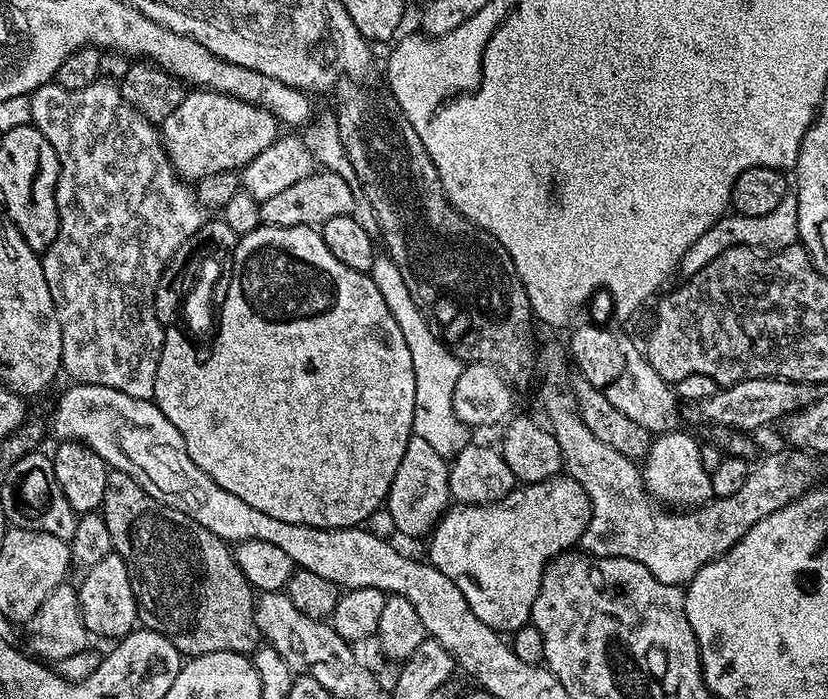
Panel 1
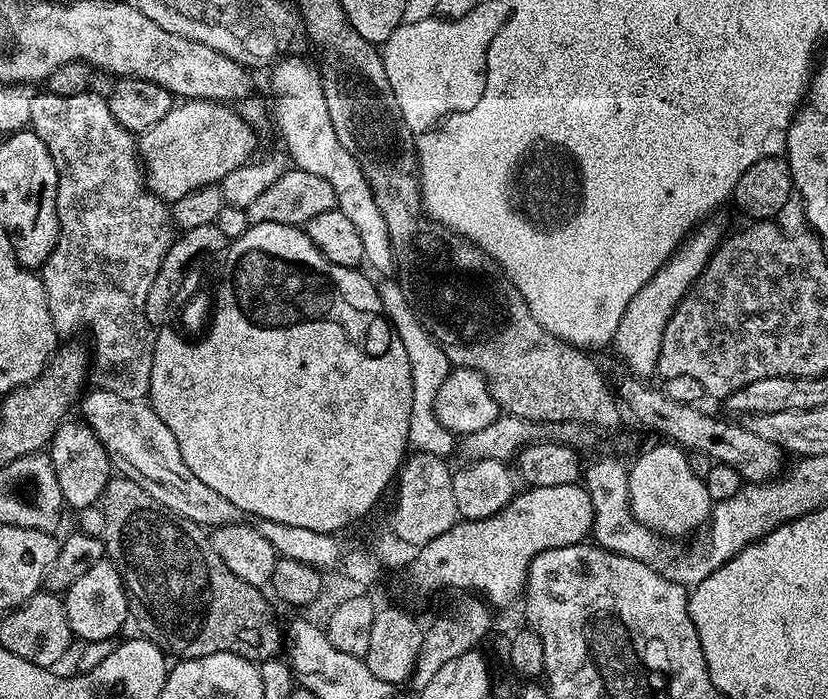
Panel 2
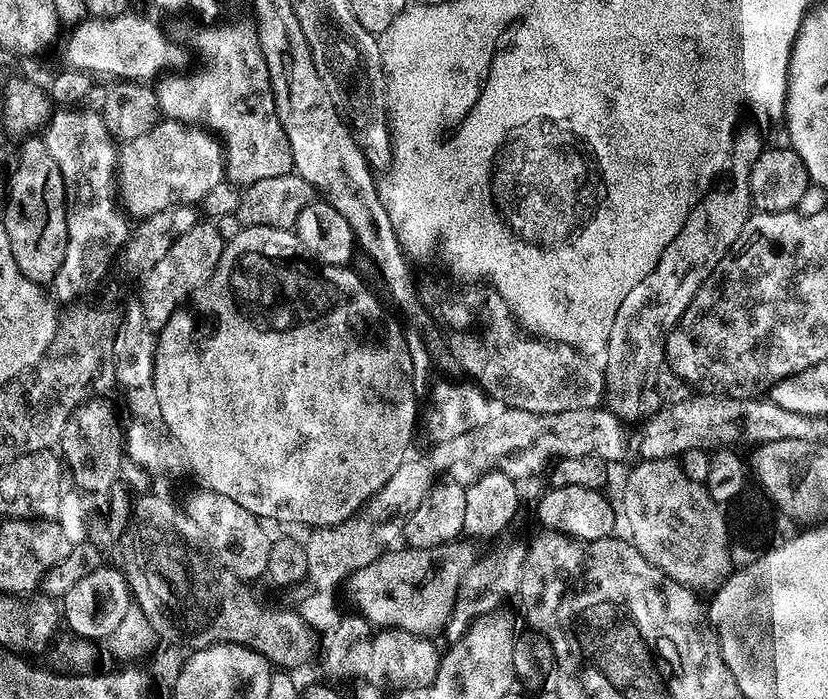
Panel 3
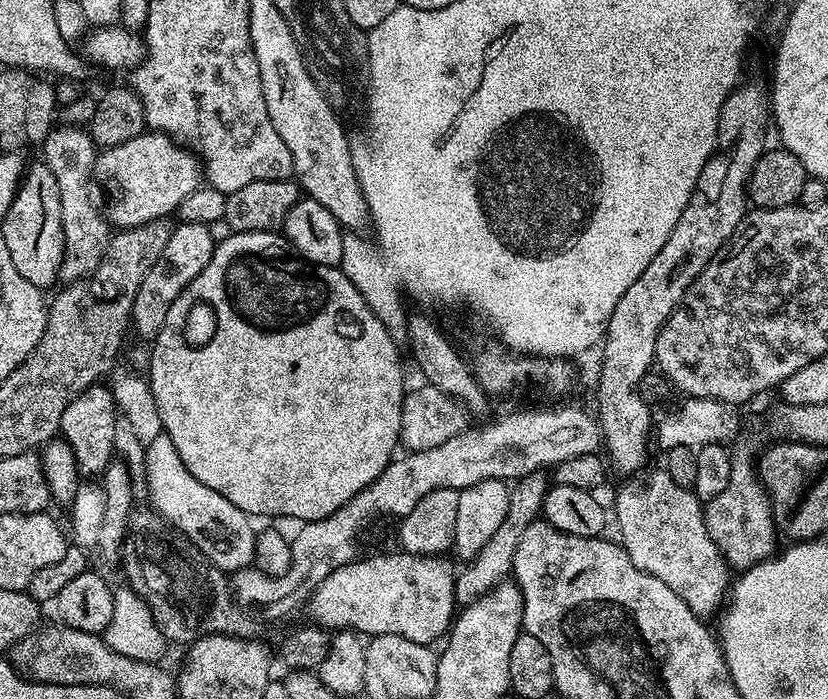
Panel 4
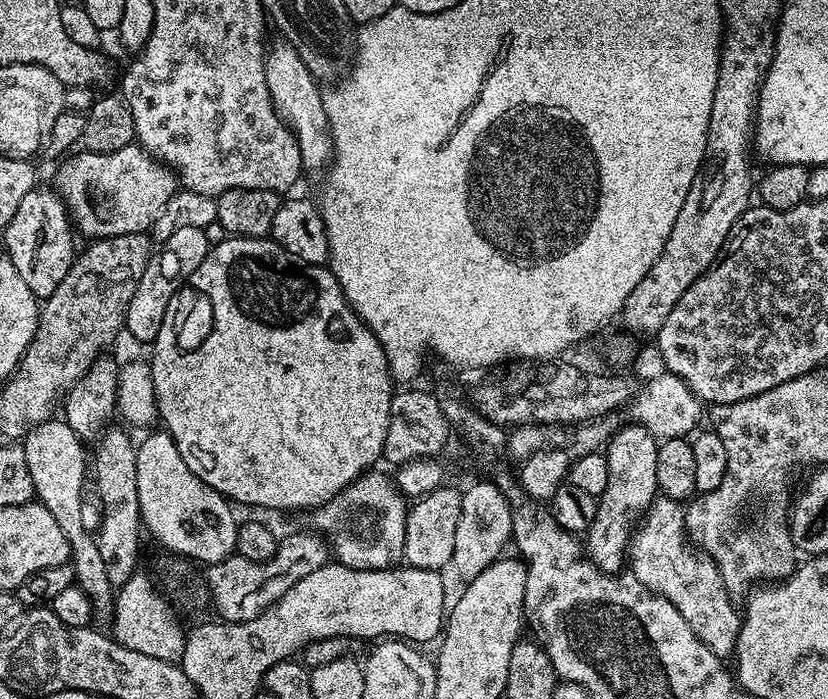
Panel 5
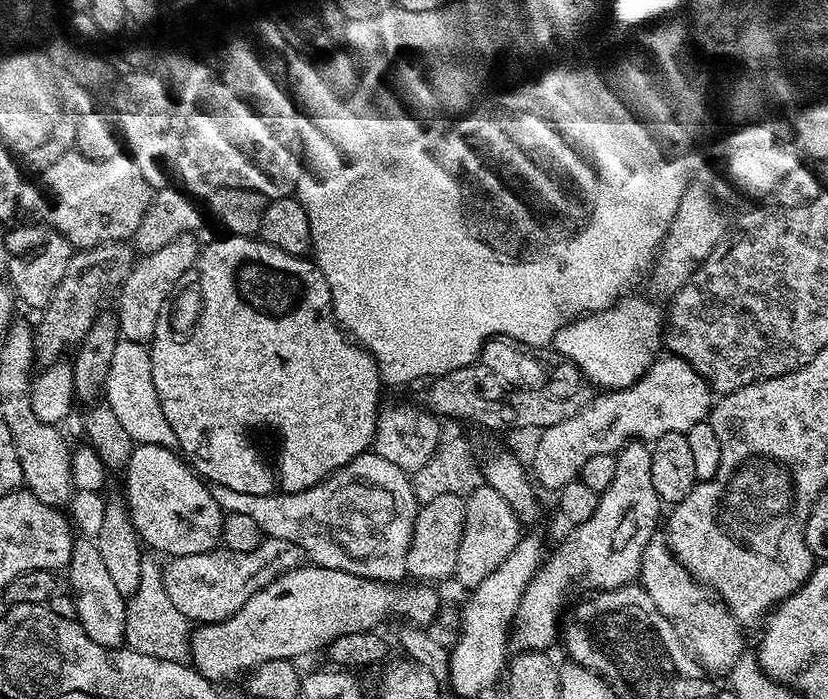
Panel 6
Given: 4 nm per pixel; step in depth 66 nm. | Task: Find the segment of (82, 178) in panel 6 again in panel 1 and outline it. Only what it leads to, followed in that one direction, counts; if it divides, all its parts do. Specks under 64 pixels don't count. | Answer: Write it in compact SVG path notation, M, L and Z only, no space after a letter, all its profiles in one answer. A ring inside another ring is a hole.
M192 90L185 95L182 106L178 106L178 110L174 110L174 114L170 114L170 118L159 125L158 131L164 141L166 154L172 159L176 175L188 182L198 182L210 174L243 169L244 165L249 164L255 156L262 154L262 150L266 150L277 140L276 128L278 129L276 117L257 104L242 102L225 92Z

